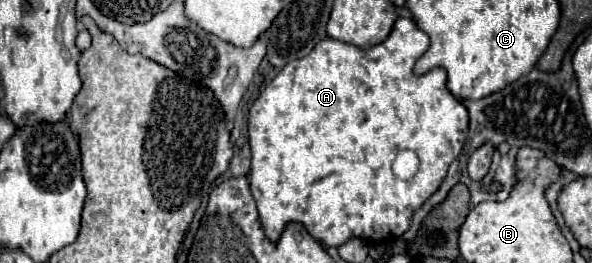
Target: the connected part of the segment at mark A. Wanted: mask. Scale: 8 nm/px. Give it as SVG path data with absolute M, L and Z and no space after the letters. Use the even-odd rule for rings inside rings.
M399 17L391 35L383 43L369 47L367 51L359 51L359 47L331 39L331 37L319 41L307 57L287 63L281 69L281 73L271 81L271 85L259 95L259 99L249 109L249 135L251 135L251 153L253 153L249 175L251 175L251 193L253 193L253 199L257 201L259 219L271 241L277 241L279 233L285 229L289 221L303 223L307 231L311 233L311 237L315 237L323 245L333 245L333 247L337 247L337 243L343 243L351 237L359 237L363 241L381 241L391 235L399 237L407 231L413 211L419 209L439 189L443 177L447 175L447 167L461 153L463 143L467 139L467 127L469 127L469 115L465 105L457 101L445 87L445 79L447 79L445 73L427 73L427 75L413 73L413 65L417 57L421 57L427 49L429 49L429 37L411 19ZM403 149L411 149L419 157L419 171L415 173L411 181L401 181L391 171L391 165L397 153Z

